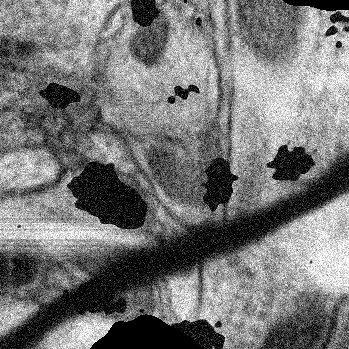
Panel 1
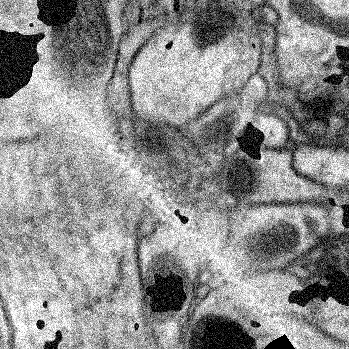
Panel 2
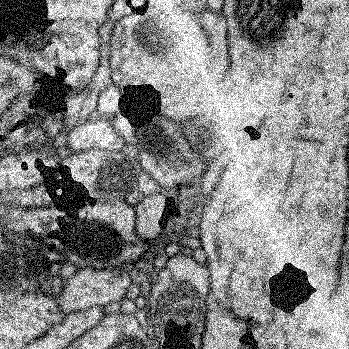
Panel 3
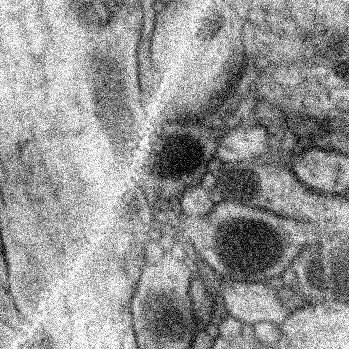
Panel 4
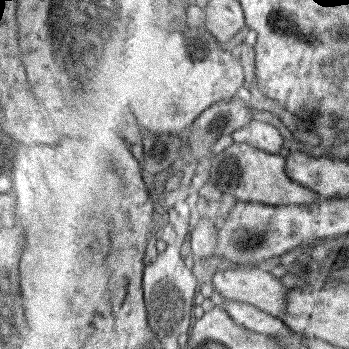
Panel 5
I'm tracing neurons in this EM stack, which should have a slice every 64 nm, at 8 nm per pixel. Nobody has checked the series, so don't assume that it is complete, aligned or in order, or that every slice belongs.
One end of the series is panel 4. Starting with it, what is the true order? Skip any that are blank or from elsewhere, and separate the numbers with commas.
4, 1, 3, 2, 5

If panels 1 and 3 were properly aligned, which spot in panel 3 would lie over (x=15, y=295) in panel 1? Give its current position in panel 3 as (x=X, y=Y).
(x=27, y=289)

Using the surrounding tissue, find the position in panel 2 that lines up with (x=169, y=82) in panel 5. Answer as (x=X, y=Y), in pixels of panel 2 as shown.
(x=172, y=75)

